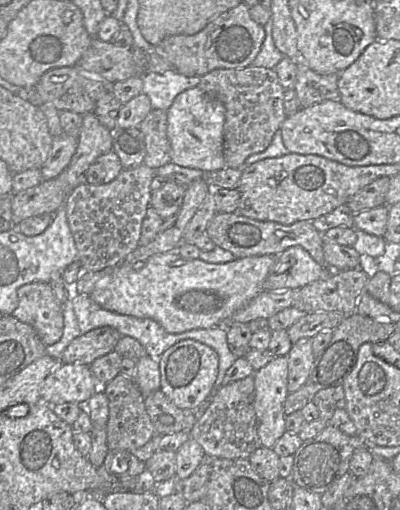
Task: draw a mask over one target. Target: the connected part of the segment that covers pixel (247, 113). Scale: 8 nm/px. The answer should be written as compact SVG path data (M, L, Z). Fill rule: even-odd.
M254 67L216 69L200 77L197 86L225 107L223 156L227 168L241 169L248 157L263 152L286 119L284 92L273 69Z

